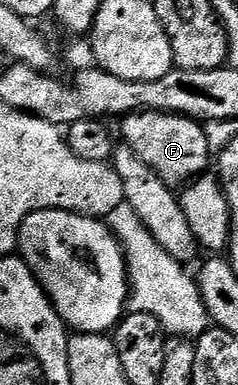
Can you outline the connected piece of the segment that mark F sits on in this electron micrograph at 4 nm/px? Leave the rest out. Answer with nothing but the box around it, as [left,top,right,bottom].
[122,111,213,187]

